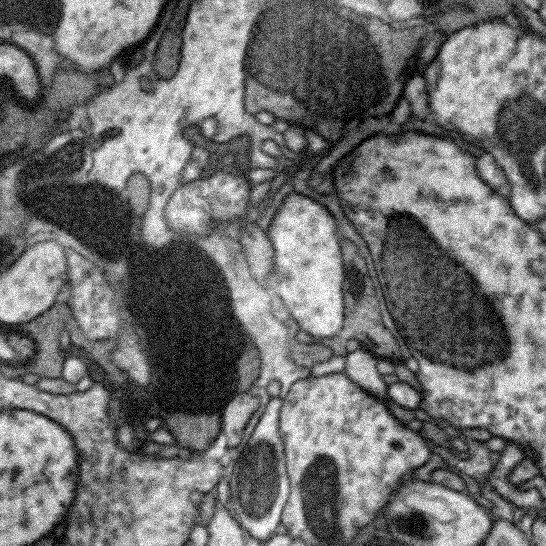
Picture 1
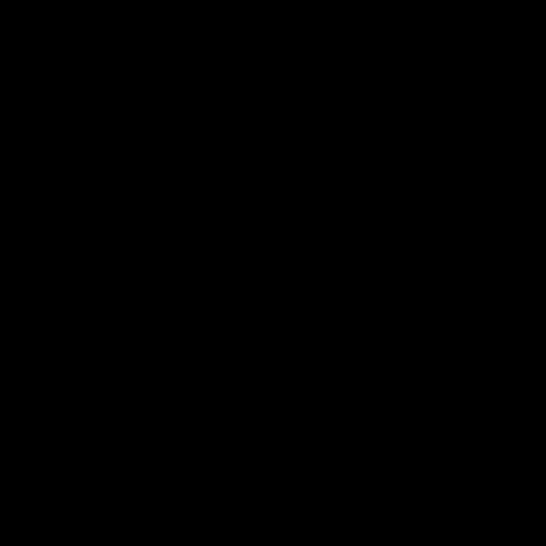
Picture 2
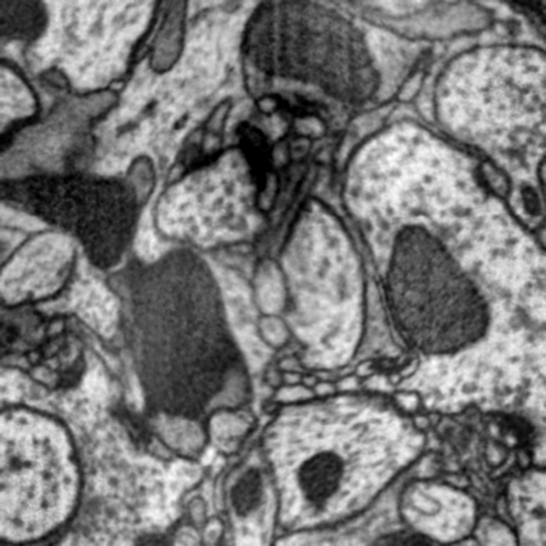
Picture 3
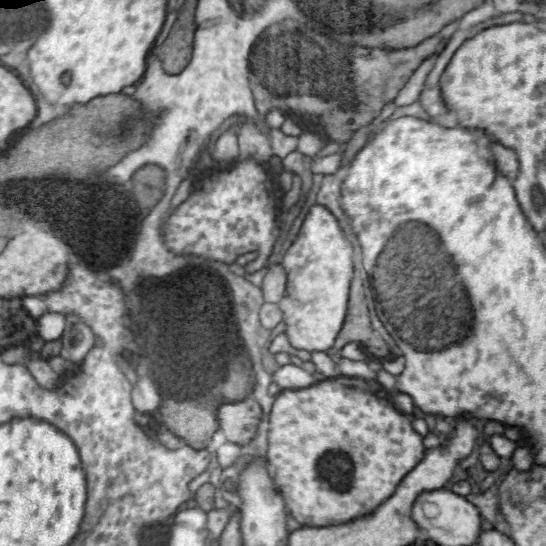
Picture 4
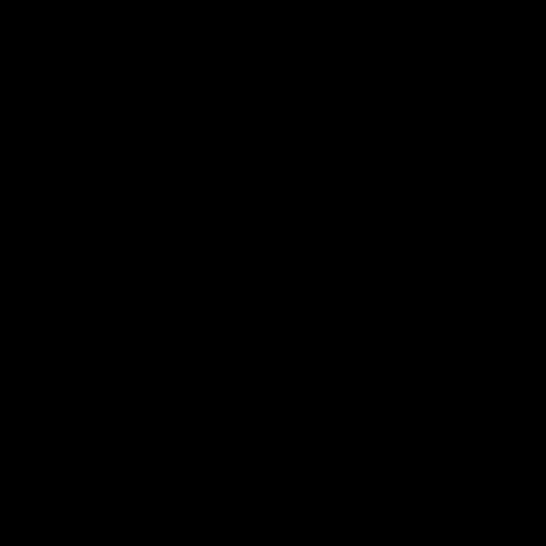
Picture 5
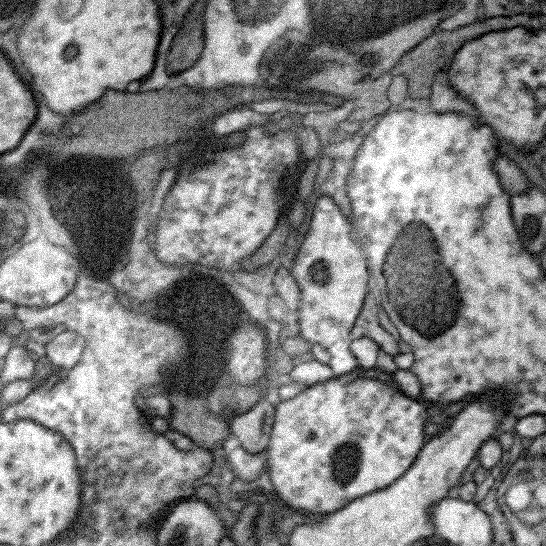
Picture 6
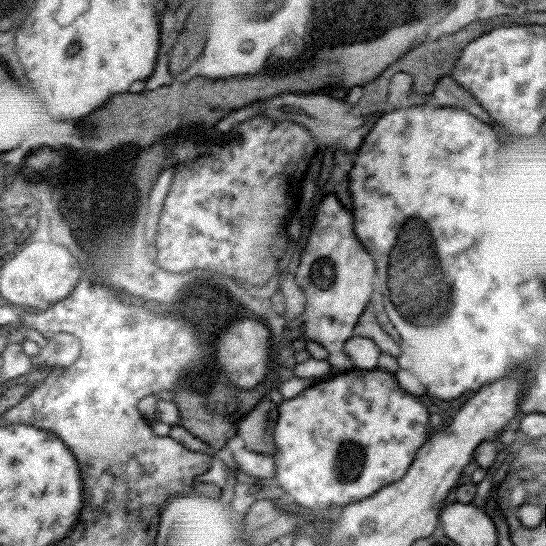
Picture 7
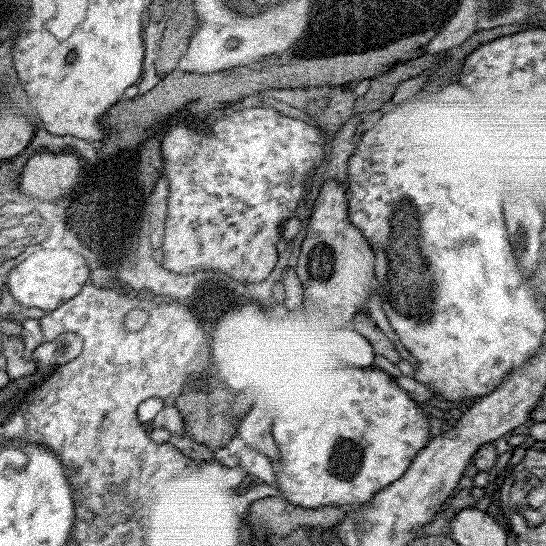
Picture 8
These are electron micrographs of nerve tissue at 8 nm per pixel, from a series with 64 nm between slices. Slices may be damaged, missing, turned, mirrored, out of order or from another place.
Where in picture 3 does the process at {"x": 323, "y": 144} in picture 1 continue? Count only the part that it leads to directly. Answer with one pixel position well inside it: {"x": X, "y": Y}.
{"x": 307, "y": 126}

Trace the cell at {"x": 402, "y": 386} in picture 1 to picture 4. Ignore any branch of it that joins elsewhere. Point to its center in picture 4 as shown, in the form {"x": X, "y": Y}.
{"x": 404, "y": 403}

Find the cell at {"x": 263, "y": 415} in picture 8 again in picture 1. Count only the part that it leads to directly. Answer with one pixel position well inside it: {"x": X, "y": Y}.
{"x": 238, "y": 412}

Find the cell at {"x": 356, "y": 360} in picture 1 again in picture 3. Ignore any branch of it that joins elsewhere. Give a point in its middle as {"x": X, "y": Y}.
{"x": 350, "y": 384}

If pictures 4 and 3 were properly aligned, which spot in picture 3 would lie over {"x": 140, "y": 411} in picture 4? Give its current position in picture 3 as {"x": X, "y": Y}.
{"x": 134, "y": 416}

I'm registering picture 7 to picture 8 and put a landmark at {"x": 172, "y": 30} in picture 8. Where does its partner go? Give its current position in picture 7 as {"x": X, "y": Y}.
{"x": 192, "y": 28}

